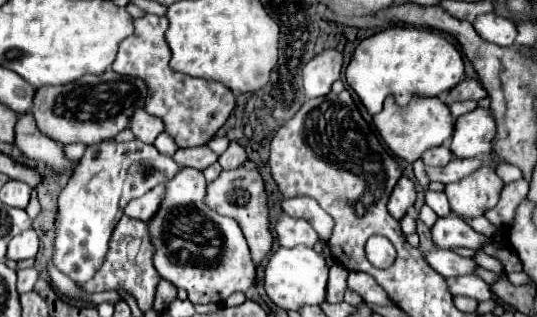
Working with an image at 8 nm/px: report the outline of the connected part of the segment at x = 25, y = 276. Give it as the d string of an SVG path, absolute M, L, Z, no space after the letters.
M34 268L18 270L18 282L16 282L18 292L30 292L34 288L36 280L38 280L38 272Z

